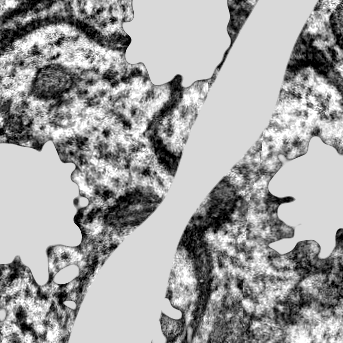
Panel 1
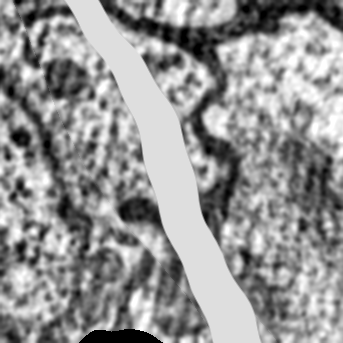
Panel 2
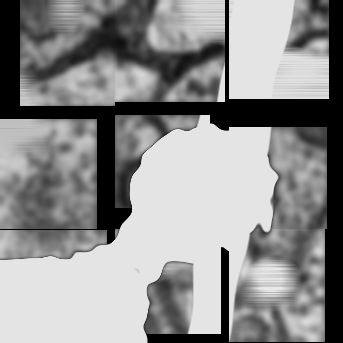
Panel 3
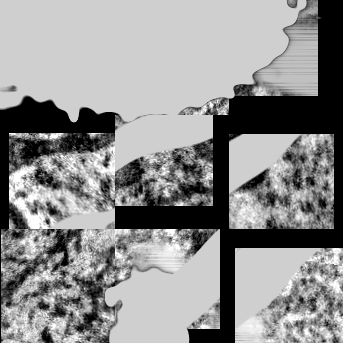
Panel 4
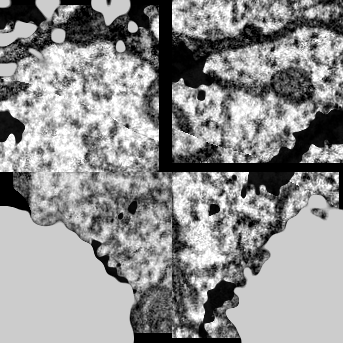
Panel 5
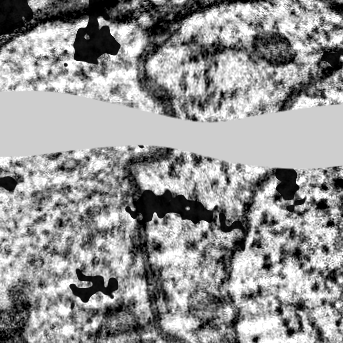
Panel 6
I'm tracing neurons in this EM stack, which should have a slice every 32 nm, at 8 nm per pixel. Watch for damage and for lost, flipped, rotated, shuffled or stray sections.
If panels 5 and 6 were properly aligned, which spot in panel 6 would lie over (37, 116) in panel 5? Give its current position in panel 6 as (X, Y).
(9, 77)

